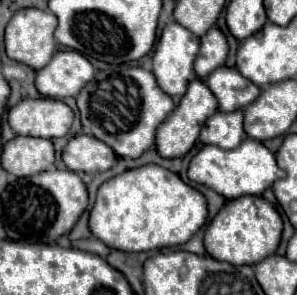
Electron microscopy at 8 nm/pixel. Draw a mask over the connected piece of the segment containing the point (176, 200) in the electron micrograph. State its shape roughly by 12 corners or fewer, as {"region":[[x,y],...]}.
{"region":[[160,165],[100,185],[90,231],[128,253],[186,243],[198,189]]}

